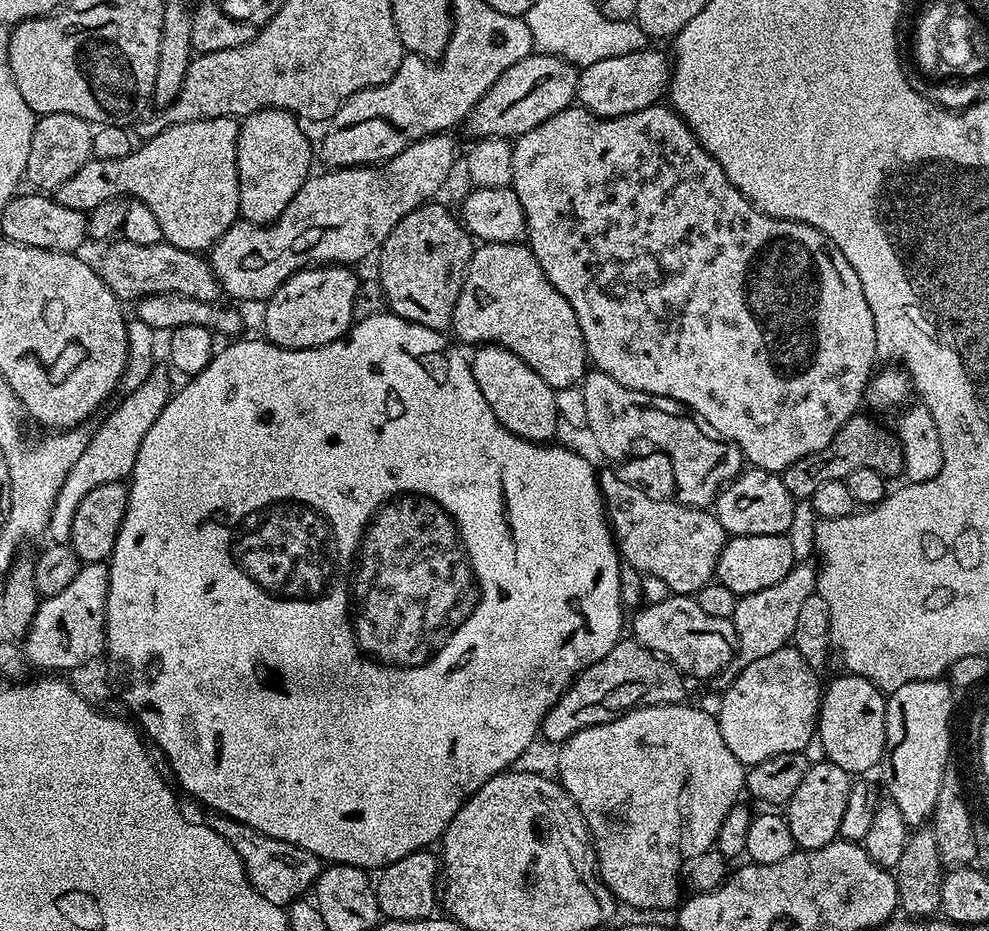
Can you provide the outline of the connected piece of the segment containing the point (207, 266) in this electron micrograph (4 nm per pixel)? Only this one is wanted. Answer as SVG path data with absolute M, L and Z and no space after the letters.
M122 238L105 248L108 249L98 263L98 271L106 286L122 302L136 302L141 296L154 294L182 294L186 298L213 302L221 299L220 283L216 281L211 263L203 255L163 242L154 246L134 246L134 242Z

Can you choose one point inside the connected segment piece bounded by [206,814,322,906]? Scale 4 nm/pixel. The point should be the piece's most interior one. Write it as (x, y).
(283, 873)

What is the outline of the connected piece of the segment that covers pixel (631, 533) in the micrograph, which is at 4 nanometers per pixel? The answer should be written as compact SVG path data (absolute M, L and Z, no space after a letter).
M601 471L598 476L600 495L604 497L604 511L608 513L608 523L623 563L634 566L645 577L653 576L654 579L661 580L672 594L694 594L702 586L713 583L718 558L730 539L722 522L718 522L715 511L691 508L677 504L673 499L661 500L637 485L628 484L615 471L607 471Z

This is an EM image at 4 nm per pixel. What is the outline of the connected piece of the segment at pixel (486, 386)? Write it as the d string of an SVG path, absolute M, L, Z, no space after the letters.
M486 344L471 353L470 363L474 382L478 382L478 390L482 390L482 398L490 402L490 410L494 410L494 418L506 430L510 430L518 438L533 442L548 442L553 439L558 425L556 411L556 392L518 354L506 350L497 344Z

